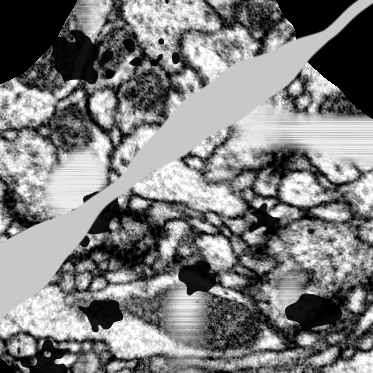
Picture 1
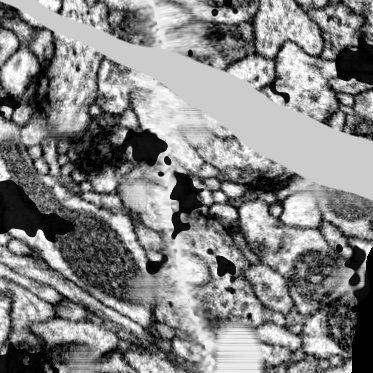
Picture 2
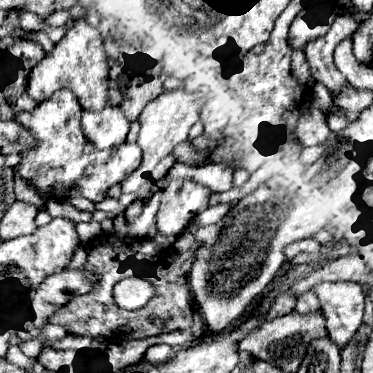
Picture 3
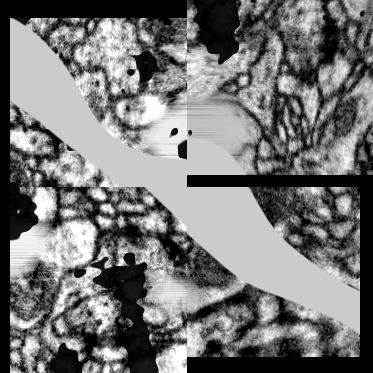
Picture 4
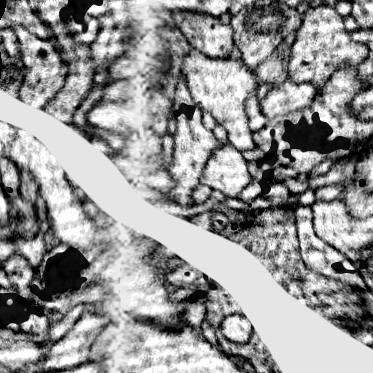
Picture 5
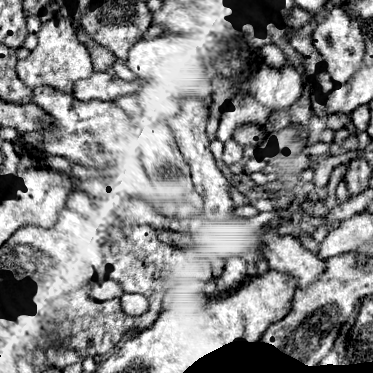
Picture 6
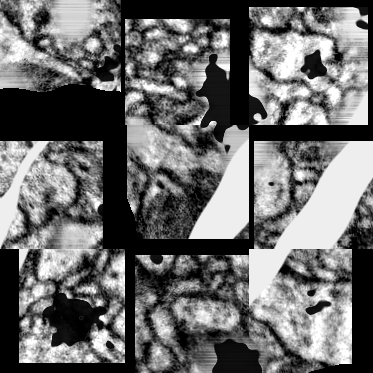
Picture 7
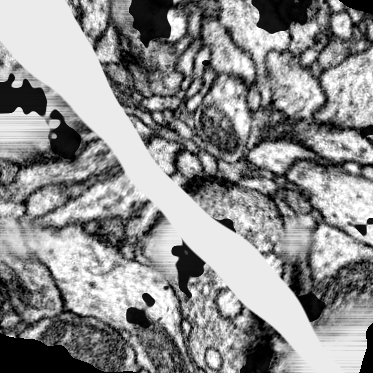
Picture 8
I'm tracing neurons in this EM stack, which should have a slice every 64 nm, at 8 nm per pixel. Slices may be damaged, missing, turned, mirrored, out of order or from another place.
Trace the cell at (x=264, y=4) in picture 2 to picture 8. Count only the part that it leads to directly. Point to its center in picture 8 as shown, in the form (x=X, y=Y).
(x=357, y=89)

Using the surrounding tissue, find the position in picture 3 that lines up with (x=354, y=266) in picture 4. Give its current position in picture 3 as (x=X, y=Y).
(x=340, y=277)

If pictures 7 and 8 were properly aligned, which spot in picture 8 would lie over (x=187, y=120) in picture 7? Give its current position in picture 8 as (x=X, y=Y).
(x=55, y=199)

